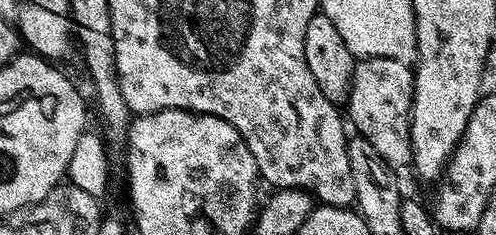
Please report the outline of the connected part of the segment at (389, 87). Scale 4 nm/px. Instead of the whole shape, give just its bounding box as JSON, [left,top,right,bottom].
[347,59,414,169]

